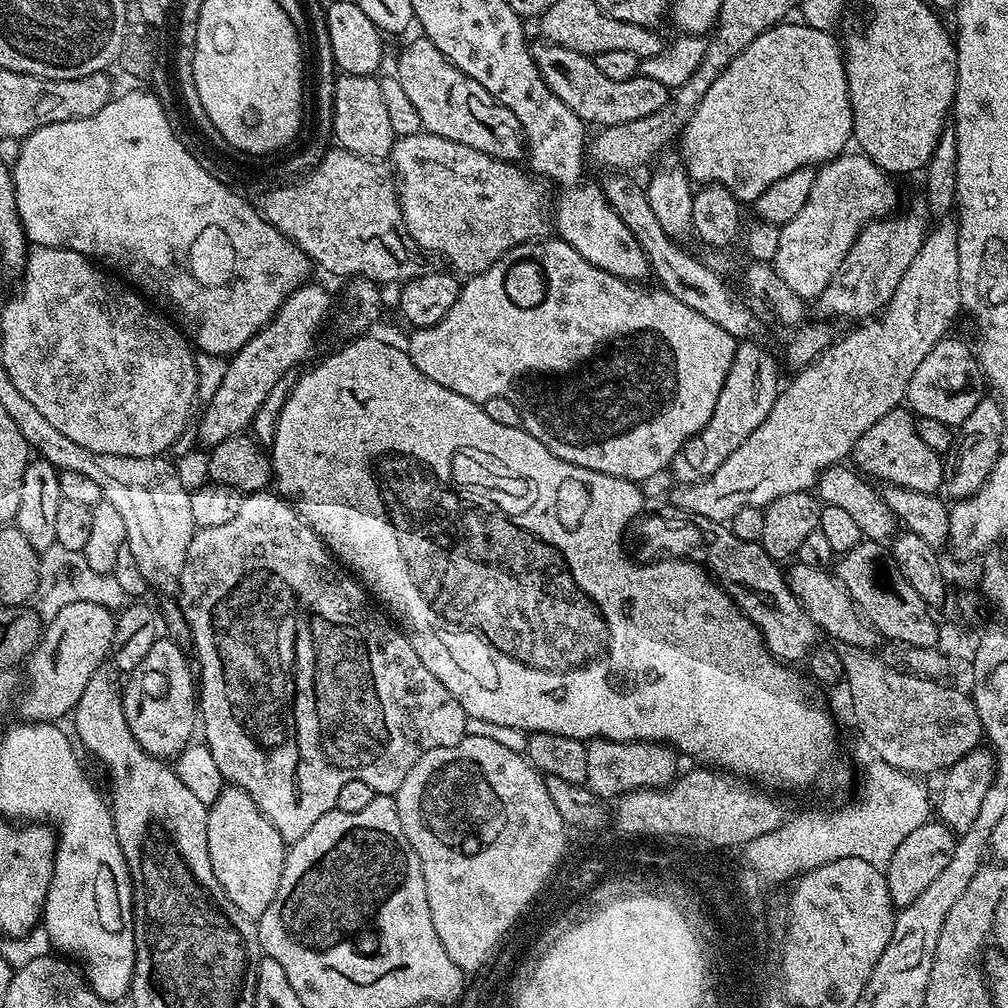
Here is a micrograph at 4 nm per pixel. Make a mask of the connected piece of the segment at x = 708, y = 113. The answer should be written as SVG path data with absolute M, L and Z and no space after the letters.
M803 22L788 23L776 24L772 28L767 28L758 38L754 38L754 42L750 42L750 46L738 53L730 62L730 66L726 66L726 70L722 70L722 74L718 74L718 78L714 78L710 90L706 90L706 98L702 98L702 102L698 102L698 110L694 110L690 122L678 137L678 145L680 144L678 156L684 165L684 171L688 173L689 180L715 182L726 186L730 190L730 194L734 194L737 200L755 202L762 194L762 190L766 190L766 186L778 182L778 178L786 178L786 174L791 174L799 168L823 166L849 147L850 141L853 139L852 107L846 82L846 70L844 69L845 53L836 45L835 35L832 32L823 32Z

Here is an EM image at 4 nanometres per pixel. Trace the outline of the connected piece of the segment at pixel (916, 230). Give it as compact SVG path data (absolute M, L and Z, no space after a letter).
M912 208L901 216L889 214L877 218L856 235L846 258L842 258L842 266L838 266L818 297L822 315L864 322L887 308L890 298L894 298L894 290L898 290L898 282L902 282L902 274L906 274L910 262L914 262L914 254L924 245L930 227L929 221L924 221L925 209L920 208Z

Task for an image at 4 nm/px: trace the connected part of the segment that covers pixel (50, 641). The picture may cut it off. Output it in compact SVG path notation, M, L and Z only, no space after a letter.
M73 602L68 606L62 606L58 610L52 621L46 624L43 629L40 641L37 642L36 648L32 651L31 656L26 661L26 669L28 668L28 689L21 691L18 696L18 704L20 700L20 717L19 719L24 722L60 722L60 719L67 717L69 713L75 709L78 698L82 698L82 690L86 690L86 682L90 682L90 678L94 678L94 674L101 671L102 665L100 664L109 659L112 643L114 642L114 630L116 629L116 616L113 609L107 608L102 605L95 605L94 602Z

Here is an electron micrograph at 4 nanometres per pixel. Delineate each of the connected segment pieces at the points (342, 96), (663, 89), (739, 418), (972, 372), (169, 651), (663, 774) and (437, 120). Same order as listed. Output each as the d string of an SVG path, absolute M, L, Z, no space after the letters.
M340 74L332 85L332 93L334 102L330 123L335 143L367 160L387 161L398 137L394 134L394 126L390 126L390 117L382 99L379 79L376 76L362 74Z
M540 42L532 48L532 57L546 86L550 86L550 90L554 90L554 94L558 94L558 98L562 98L562 102L566 102L566 106L570 106L570 110L574 110L574 114L578 114L578 118L588 126L607 126L646 118L666 106L670 95L668 87L641 74L613 82L598 70L593 57L566 46Z
M755 339L741 340L736 345L736 353L730 362L730 370L726 374L726 382L722 384L722 390L718 394L718 402L714 404L714 414L710 416L710 422L701 430L700 435L687 440L674 454L670 465L672 477L677 485L693 484L699 480L705 480L734 450L766 422L766 414L776 401L776 395L780 393L782 379L780 380L780 368L776 360L760 344L755 344Z
M952 339L939 340L934 350L930 350L930 354L918 362L918 370L914 370L914 378L910 378L906 404L917 417L925 416L958 426L966 422L974 406L985 399L986 381L977 353L973 349L971 352L962 341Z
M161 638L150 646L150 654L138 662L138 666L127 677L128 685L122 688L124 713L130 734L150 755L157 758L175 758L188 747L193 739L192 731L198 728L198 684L194 679L193 665L184 658L185 649L171 638Z
M593 738L587 741L588 749L586 750L586 787L593 792L596 796L601 798L607 798L607 796L620 796L616 798L624 798L632 792L639 792L641 788L665 788L666 785L671 784L678 775L678 769L676 769L676 759L678 759L678 753L676 749L668 747L666 744L659 742L653 742L650 740L602 740L599 738Z
M423 34L417 35L417 40L410 41L401 50L394 75L398 82L402 82L410 103L418 110L423 131L450 138L450 142L470 146L470 150L490 154L499 160L516 162L525 155L524 132L518 118L514 118L514 114L510 114L510 110L499 104L485 88L478 86L474 78L455 68L446 54Z

